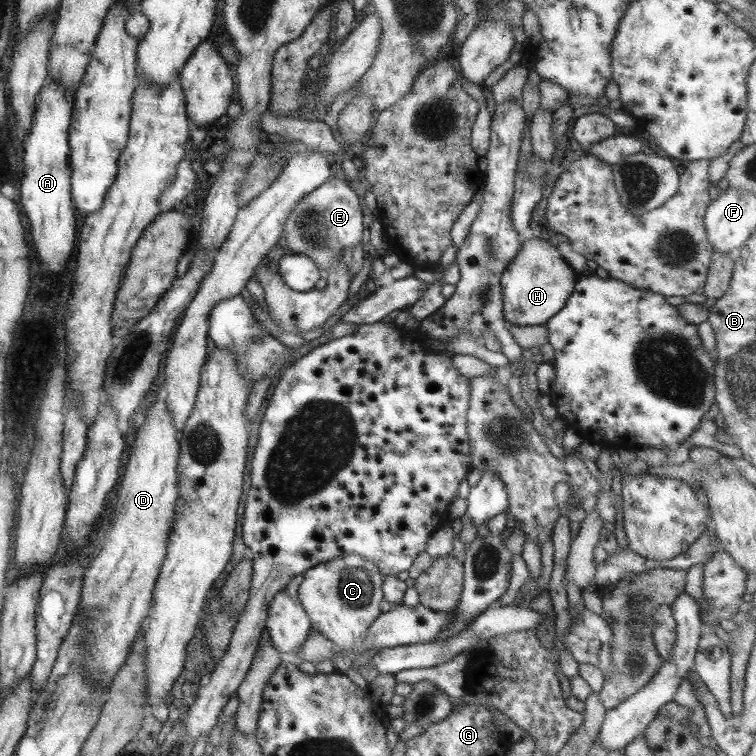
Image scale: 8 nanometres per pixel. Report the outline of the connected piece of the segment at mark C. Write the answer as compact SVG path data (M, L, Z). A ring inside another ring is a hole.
M341 554L305 570L298 586L298 599L312 628L329 638L333 646L345 650L352 661L363 654L361 638L367 626L382 613L379 609L383 600L381 575L373 562L355 554Z

